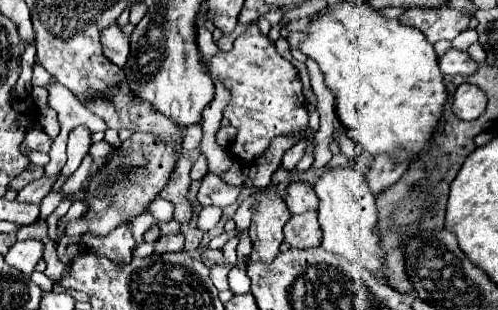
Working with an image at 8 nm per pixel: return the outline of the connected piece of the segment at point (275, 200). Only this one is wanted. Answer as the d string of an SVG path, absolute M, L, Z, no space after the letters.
M275 185L255 191L253 197L257 201L257 215L253 215L249 237L259 259L269 263L279 253L279 245L283 243L283 225L291 219L291 211L285 207Z

